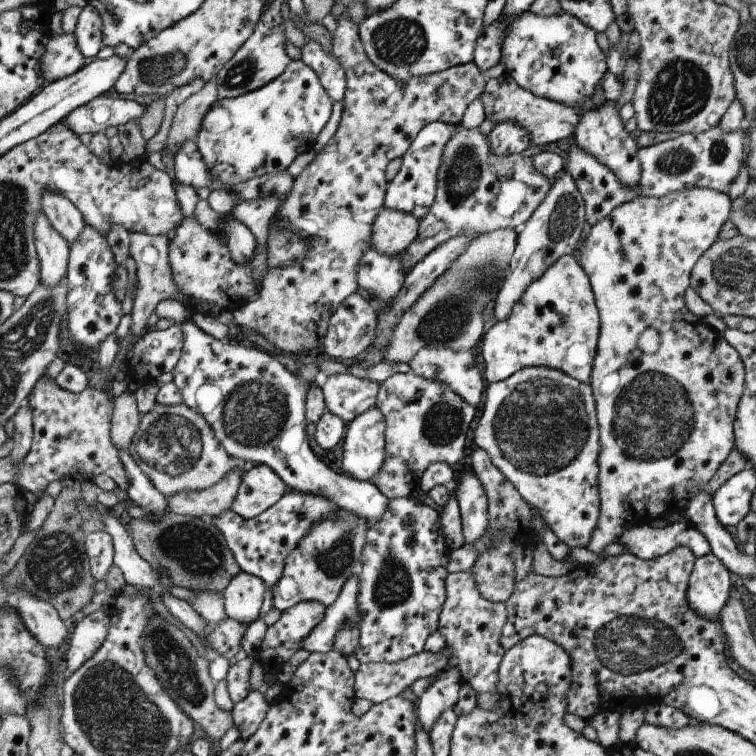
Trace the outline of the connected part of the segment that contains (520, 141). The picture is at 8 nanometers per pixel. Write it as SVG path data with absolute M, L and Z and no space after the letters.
M513 121L494 124L486 137L489 152L493 152L495 156L517 154L530 145L525 128L520 124L513 124Z

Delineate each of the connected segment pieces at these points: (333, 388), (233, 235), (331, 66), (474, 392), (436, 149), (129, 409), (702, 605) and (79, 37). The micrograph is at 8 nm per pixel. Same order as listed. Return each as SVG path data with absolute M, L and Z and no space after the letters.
M351 373L333 374L327 377L321 377L320 380L320 389L326 410L331 414L339 416L345 423L348 423L355 416L359 416L359 414L374 406L378 388L379 383L373 380L357 378Z
M233 216L225 222L223 230L225 230L225 236L227 236L226 245L231 260L237 266L247 264L251 260L256 246L252 232Z
M305 37L305 46L299 49L299 52L301 52L300 61L317 74L325 94L333 102L341 101L345 92L345 73L335 60L335 56L327 54L317 42L308 37Z
M421 348L409 360L408 365L413 374L421 376L421 378L447 384L447 388L451 388L469 406L477 406L483 396L485 379L481 367L476 364L475 358L470 352L453 352L447 348Z
M441 121L430 122L421 128L409 144L409 148L402 154L398 172L386 183L382 208L411 214L415 220L421 220L425 213L429 212L437 188L436 176L441 164L441 154L445 144L453 136L453 132L455 132L455 125Z
M129 390L113 399L112 415L110 420L111 444L117 450L127 452L129 442L138 430L140 414L137 412L134 395Z
M710 552L695 559L687 581L687 606L707 620L718 620L731 588L729 571Z
M91 4L80 8L79 16L75 23L75 42L79 52L86 61L95 58L101 46L101 17Z

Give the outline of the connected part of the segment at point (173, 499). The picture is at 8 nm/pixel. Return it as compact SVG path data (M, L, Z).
M231 468L209 488L203 490L181 490L168 498L168 510L176 515L215 518L231 508L241 475L245 469Z

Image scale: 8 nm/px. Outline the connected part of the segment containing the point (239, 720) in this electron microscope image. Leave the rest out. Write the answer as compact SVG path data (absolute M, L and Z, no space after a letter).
M249 691L241 702L233 703L229 710L233 726L239 730L239 739L247 740L257 730L259 723L265 718L270 704L263 698L263 693Z

